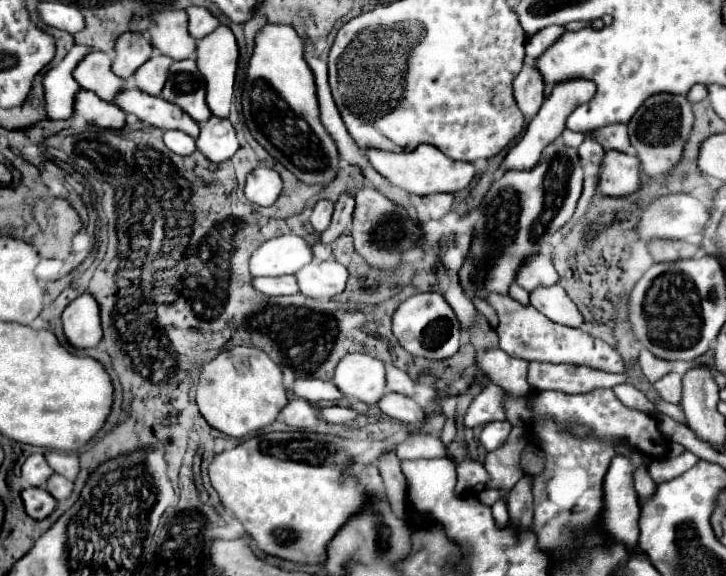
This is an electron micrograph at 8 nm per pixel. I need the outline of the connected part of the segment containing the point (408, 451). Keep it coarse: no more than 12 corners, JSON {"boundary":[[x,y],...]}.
{"boundary":[[409,435],[397,445],[399,459],[445,457],[437,435]]}

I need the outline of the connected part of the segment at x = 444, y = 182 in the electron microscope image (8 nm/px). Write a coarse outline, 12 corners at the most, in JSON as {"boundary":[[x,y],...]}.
{"boundary":[[433,145],[411,153],[369,149],[369,163],[415,193],[455,193],[475,177],[473,163]]}

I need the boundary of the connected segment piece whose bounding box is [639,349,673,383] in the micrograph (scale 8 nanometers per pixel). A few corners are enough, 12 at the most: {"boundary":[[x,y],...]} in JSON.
{"boundary":[[647,349],[639,355],[643,375],[655,383],[673,369]]}

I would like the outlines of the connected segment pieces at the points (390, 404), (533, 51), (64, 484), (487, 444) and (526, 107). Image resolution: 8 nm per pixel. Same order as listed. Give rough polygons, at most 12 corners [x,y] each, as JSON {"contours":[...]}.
{"contours":[[[387,393],[381,411],[401,423],[425,421],[425,411],[399,393]],[[557,25],[527,37],[525,55],[539,59],[563,33]],[[61,475],[47,481],[47,491],[65,501],[73,493],[73,483]],[[507,421],[483,427],[479,441],[486,451],[505,445],[511,427]],[[525,61],[513,97],[527,119],[543,103],[543,75]]]}

